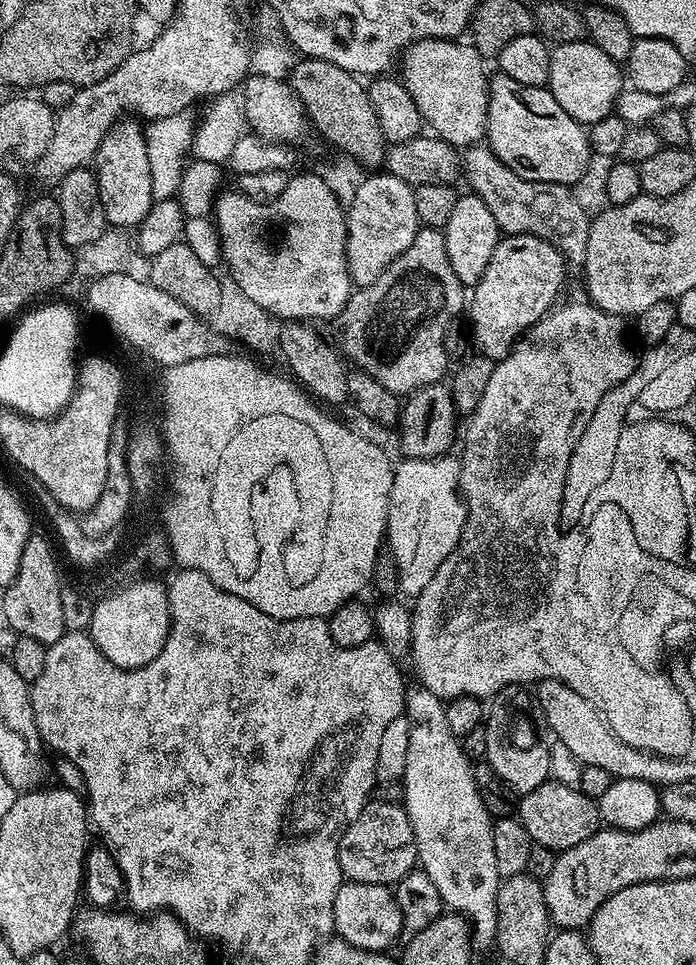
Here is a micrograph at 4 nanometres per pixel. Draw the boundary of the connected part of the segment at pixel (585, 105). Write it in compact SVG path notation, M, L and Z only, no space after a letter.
M587 39L555 45L551 49L551 53L550 78L546 87L549 92L554 94L554 98L558 98L558 106L562 106L562 110L566 110L566 114L570 114L570 118L574 118L578 123L585 126L613 115L616 100L626 84L621 65L612 60L610 54L602 54L602 50L598 50L598 46Z

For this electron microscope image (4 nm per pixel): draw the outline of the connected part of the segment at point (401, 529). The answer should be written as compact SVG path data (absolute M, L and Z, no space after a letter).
M455 455L436 456L433 460L418 460L415 458L401 459L401 464L395 465L392 474L392 489L388 495L388 531L386 533L386 542L390 546L390 550L397 562L399 591L408 595L409 598L415 598L422 594L422 590L426 590L426 585L430 583L430 578L434 578L434 574L438 570L438 566L442 566L442 562L446 562L446 558L458 546L458 542L462 538L462 530L466 522L466 506L463 498L460 497L460 461Z

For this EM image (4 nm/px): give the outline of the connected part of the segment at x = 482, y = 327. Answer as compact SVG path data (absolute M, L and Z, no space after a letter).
M530 234L505 235L501 238L494 254L490 254L486 274L482 274L480 281L471 289L470 303L466 308L467 327L470 329L470 340L475 351L493 362L506 359L516 341L546 313L552 311L557 303L556 295L564 288L564 268L566 269L566 261L562 253L542 238Z

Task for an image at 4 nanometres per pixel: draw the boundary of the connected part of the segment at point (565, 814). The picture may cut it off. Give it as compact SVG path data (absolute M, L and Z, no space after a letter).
M556 778L548 779L545 784L538 786L538 790L530 790L519 797L518 819L533 845L548 848L557 854L565 852L570 846L578 846L578 842L586 842L586 838L593 836L602 827L597 801L581 792L579 787L559 784Z

